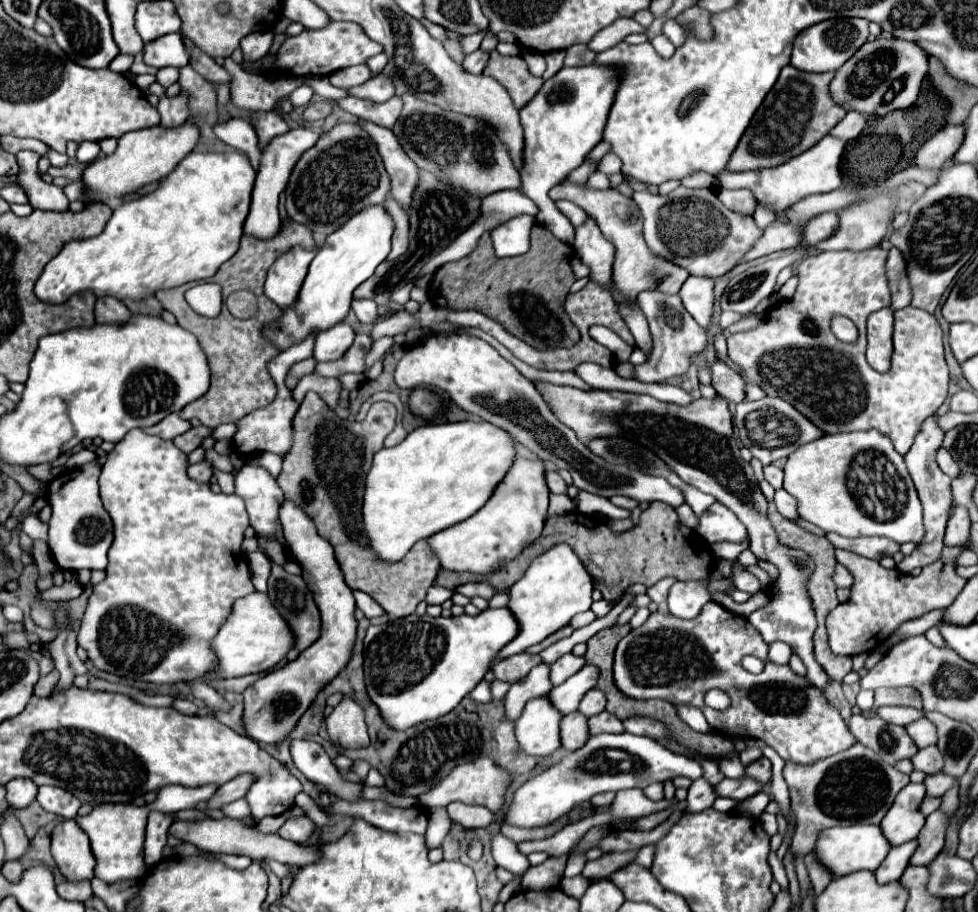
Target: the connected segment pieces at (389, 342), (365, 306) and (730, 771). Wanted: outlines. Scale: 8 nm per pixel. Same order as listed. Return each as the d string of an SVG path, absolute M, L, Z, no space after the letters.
M381 337L373 343L373 349L370 349L365 358L365 372L367 373L369 368L378 360L382 359L383 356L395 345L395 339L393 337Z
M365 299L365 301L353 301L353 311L355 311L355 315L357 315L357 319L361 321L361 323L375 323L377 319L379 319L379 313L377 313L377 303L375 301L369 301L369 299Z
M737 755L723 757L723 759L715 759L715 763L717 763L719 769L725 773L725 777L731 777L731 779L745 777L745 767L741 765L741 761L739 761Z

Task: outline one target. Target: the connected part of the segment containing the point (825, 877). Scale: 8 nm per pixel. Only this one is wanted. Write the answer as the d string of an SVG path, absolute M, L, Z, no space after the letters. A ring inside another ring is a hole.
M809 853L805 855L805 865L807 865L807 871L809 871L809 879L811 879L811 885L815 889L815 893L823 893L823 889L831 883L831 879L835 877L823 863L817 861L815 853Z

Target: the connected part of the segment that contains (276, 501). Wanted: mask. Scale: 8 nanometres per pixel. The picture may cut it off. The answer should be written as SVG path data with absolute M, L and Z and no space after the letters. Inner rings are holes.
M245 465L235 473L235 493L245 501L255 533L275 539L279 507L285 501L275 477L271 477L271 473L263 467Z

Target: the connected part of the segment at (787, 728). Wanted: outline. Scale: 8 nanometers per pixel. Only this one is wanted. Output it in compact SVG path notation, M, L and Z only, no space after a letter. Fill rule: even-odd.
M661 579L649 587L647 595L659 609L617 645L613 679L625 697L657 697L673 705L693 705L703 711L705 719L719 733L729 733L731 739L737 739L737 735L763 739L779 757L797 765L813 765L853 745L855 737L849 733L839 711L827 701L825 693L811 685L807 677L795 675L789 665L769 663L769 645L747 619L714 601L706 603L695 619L685 621L673 617L667 609L667 591L673 583L675 579ZM745 655L763 659L765 669L759 675L745 671L741 665ZM709 689L725 691L731 705L725 711L707 707L703 699Z

